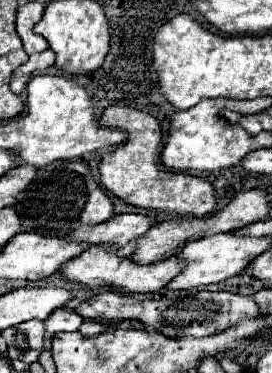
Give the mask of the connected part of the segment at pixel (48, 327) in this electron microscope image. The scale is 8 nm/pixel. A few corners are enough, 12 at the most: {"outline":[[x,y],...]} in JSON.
{"outline":[[59,308],[45,320],[45,338],[75,332],[83,318]]}

